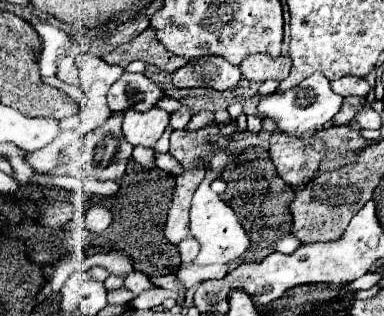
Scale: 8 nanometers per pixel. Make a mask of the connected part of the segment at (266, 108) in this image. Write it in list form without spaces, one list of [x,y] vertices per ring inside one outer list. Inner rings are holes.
[[[316,72],[312,76],[308,76],[306,80],[302,80],[296,88],[284,92],[284,94],[270,94],[264,96],[258,102],[258,110],[262,116],[270,116],[278,122],[280,130],[286,130],[292,136],[300,136],[304,140],[308,140],[308,144],[312,144],[314,148],[320,148],[320,142],[312,136],[316,132],[316,128],[322,126],[310,126],[310,122],[330,122],[332,116],[342,108],[342,96],[338,96],[332,88],[330,82],[324,74]]]

